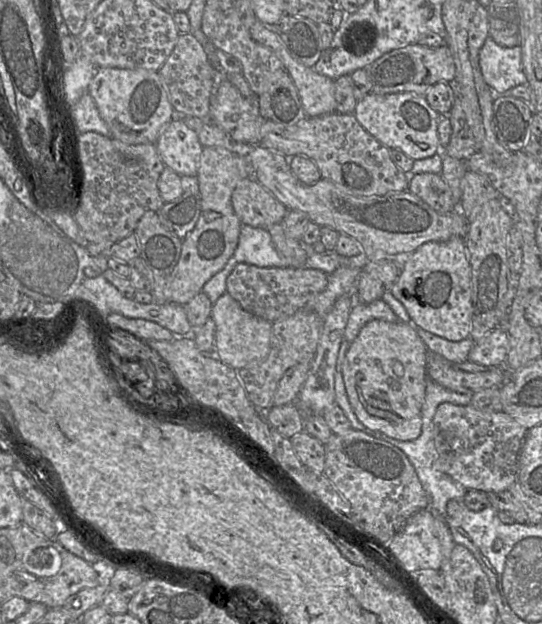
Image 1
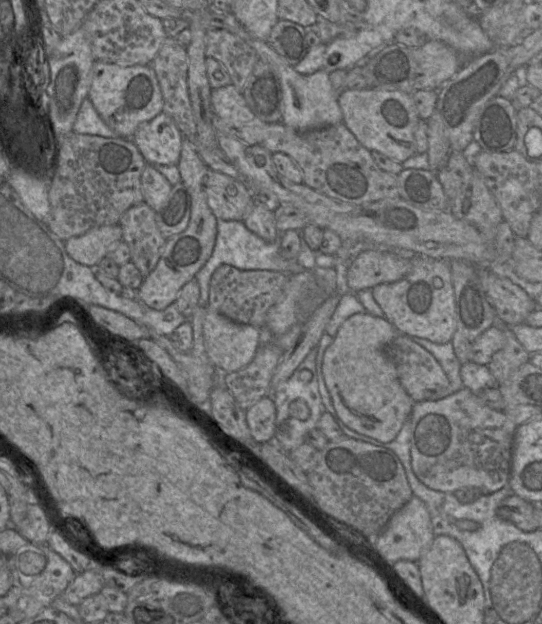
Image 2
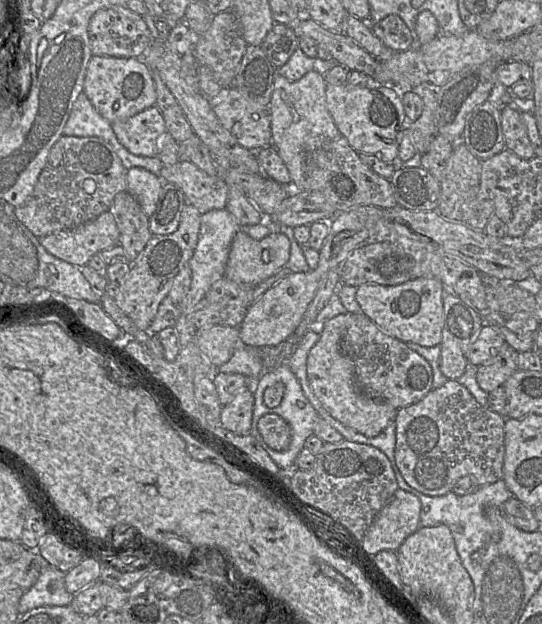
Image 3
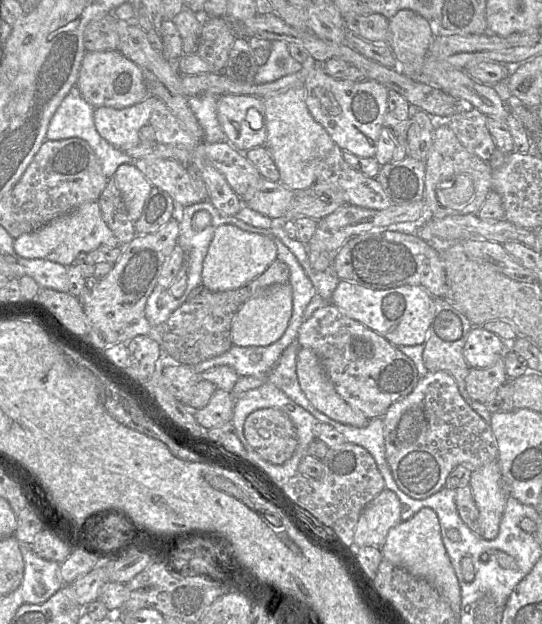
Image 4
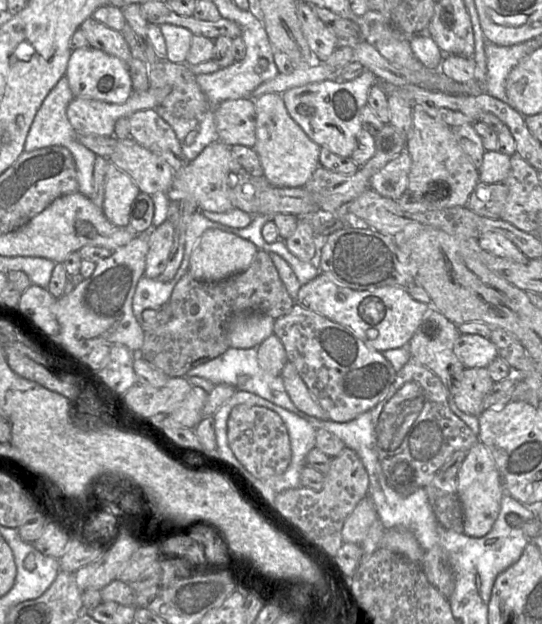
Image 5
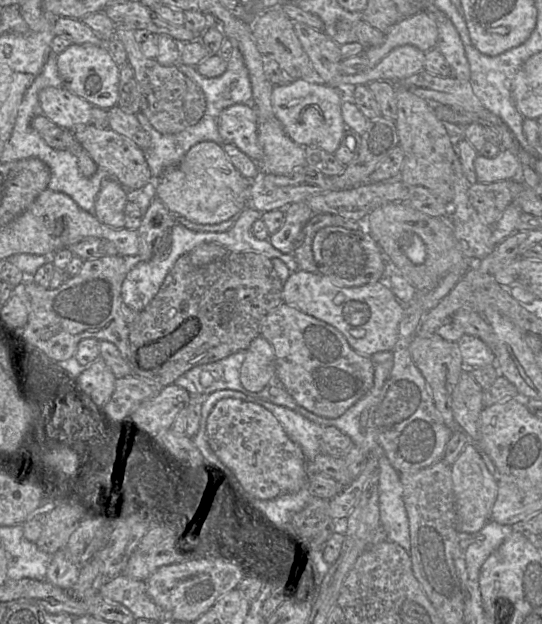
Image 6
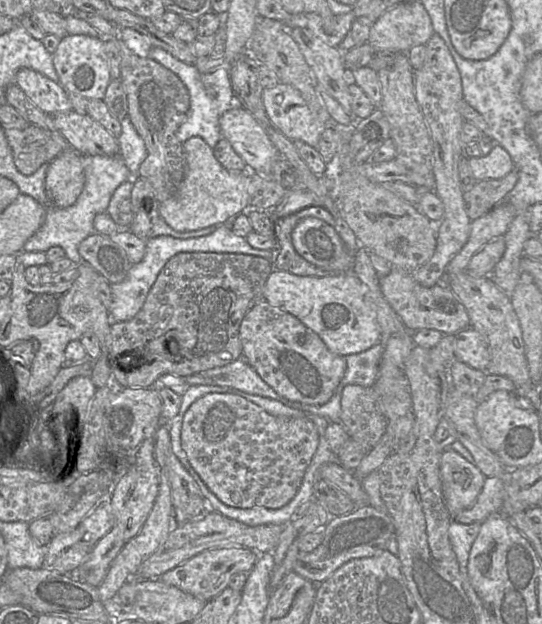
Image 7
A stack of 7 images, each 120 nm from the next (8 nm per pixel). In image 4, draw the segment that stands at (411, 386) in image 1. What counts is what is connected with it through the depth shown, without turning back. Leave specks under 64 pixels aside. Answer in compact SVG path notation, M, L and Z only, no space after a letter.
M301 348L297 355L296 372L299 385L310 403L329 418L346 425L364 427L370 419L355 411L335 390L318 356L309 348Z

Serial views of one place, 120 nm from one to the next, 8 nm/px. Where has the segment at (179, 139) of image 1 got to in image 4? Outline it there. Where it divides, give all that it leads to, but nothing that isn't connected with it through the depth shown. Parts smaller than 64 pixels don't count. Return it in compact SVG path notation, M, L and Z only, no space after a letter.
M148 95L138 104L123 109L94 108L95 128L99 135L113 146L123 151L132 148L141 142L140 130L148 125L157 100L157 97Z

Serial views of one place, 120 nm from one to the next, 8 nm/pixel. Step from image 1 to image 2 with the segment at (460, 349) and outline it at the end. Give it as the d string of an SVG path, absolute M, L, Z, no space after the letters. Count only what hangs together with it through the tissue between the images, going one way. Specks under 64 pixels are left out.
M414 337L412 340L421 345L436 358L449 379L448 387L438 393L439 399L443 396L451 395L463 388L464 385L460 377L462 364L456 357L451 342L438 344L419 337Z

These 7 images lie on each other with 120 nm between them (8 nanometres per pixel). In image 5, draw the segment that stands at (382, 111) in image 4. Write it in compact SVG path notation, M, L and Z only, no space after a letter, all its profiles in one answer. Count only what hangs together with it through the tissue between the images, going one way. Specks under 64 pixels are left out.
M364 70L353 80L324 80L291 88L282 97L289 115L299 124L308 137L336 155L351 157L357 147L357 135L361 126L362 109L367 105L370 88L376 76Z

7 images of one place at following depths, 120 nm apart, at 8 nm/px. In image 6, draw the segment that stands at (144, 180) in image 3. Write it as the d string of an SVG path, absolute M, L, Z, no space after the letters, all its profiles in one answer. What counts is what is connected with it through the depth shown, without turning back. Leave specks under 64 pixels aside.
M107 176L96 198L94 215L103 224L112 228L125 228L124 209L127 200L125 189L115 178Z

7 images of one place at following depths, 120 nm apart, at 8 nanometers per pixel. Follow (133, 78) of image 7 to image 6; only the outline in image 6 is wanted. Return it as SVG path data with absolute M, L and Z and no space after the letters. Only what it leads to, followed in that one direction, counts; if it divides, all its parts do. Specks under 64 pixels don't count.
M115 30L115 37L122 42L129 64L141 93L140 113L161 134L175 134L200 121L206 109L203 91L176 66L164 66L156 59L147 58L135 40L134 30Z

